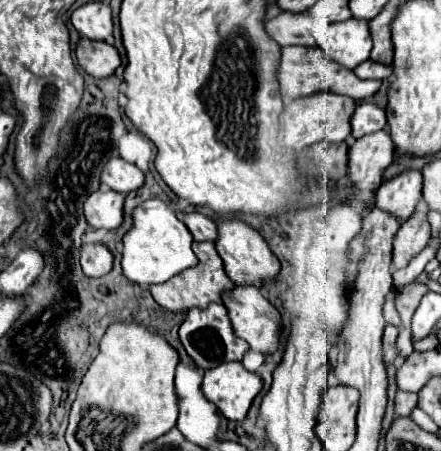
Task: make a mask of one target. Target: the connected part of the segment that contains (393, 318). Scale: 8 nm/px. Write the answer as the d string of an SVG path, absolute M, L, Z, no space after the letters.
M389 292L389 294L387 294L385 306L383 306L383 316L385 316L385 320L387 320L389 324L393 324L393 326L399 326L399 314L397 314L397 310L395 310L393 296L395 296L393 292Z

